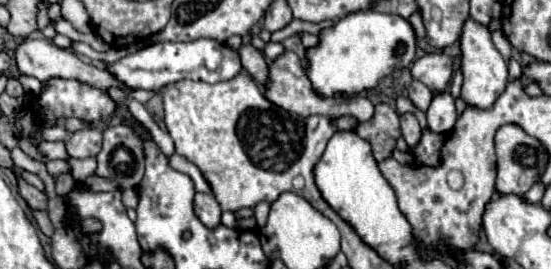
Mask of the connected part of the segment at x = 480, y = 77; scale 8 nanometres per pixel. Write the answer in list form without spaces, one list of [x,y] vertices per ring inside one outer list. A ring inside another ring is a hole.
[[[469,18],[465,22],[463,34],[461,34],[461,52],[463,52],[461,98],[467,102],[467,106],[475,106],[475,108],[483,108],[483,110],[491,108],[507,86],[507,64],[505,64],[503,56],[499,54],[499,50],[495,48],[487,26],[481,26]]]

